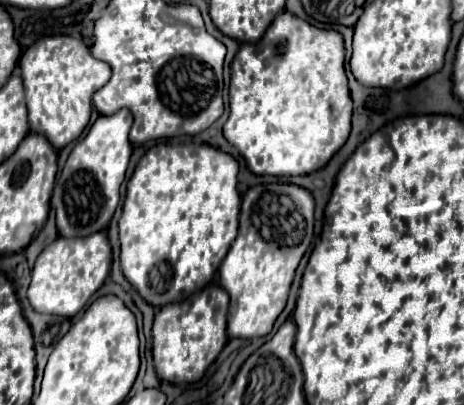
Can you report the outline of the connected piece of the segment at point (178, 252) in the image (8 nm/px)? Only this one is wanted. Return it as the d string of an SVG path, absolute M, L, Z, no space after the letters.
M161 143L151 147L141 157L133 177L127 183L123 215L119 219L121 269L125 279L153 307L179 303L195 291L201 291L211 281L237 237L239 207L241 195L237 191L237 161L231 155L209 145L193 143Z

